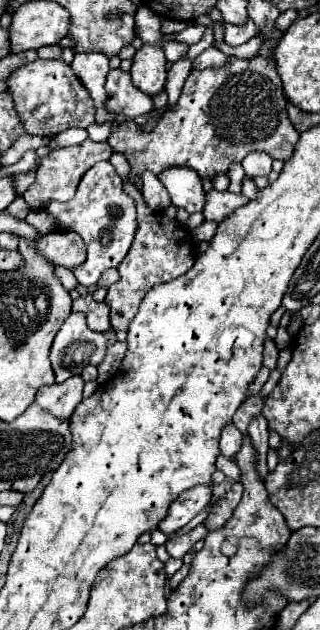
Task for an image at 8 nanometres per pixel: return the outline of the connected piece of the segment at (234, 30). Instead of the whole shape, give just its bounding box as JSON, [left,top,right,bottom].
[225,20,257,46]

